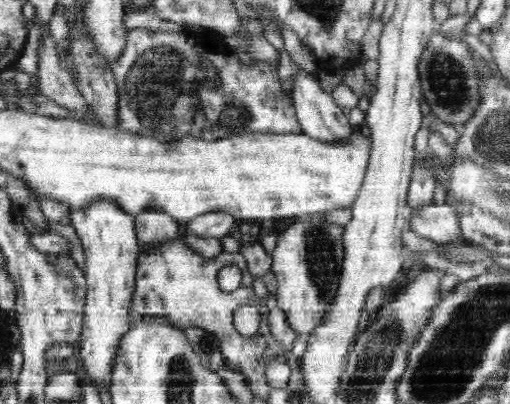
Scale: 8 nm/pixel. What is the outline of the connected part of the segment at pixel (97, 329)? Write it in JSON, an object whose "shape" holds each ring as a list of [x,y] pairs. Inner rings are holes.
{"shape":[[[93,200],[92,204],[89,204],[88,207],[85,208],[72,208],[69,213],[70,221],[75,227],[77,235],[81,240],[82,247],[84,249],[84,255],[87,257],[87,261],[85,261],[85,269],[87,269],[87,285],[89,287],[87,289],[87,303],[85,303],[84,308],[84,319],[83,319],[83,335],[80,335],[79,344],[81,344],[81,357],[83,357],[83,367],[87,369],[87,373],[89,373],[89,377],[93,377],[95,379],[95,387],[99,387],[99,385],[103,385],[103,387],[109,387],[111,385],[111,377],[112,371],[115,369],[115,357],[116,351],[120,347],[120,339],[128,332],[129,329],[129,319],[127,317],[129,311],[131,311],[131,301],[132,297],[135,295],[136,291],[136,271],[139,261],[140,255],[140,247],[139,240],[136,234],[136,229],[134,226],[134,216],[130,216],[127,212],[124,212],[123,209],[119,208],[117,204],[111,202],[111,200]]]}

